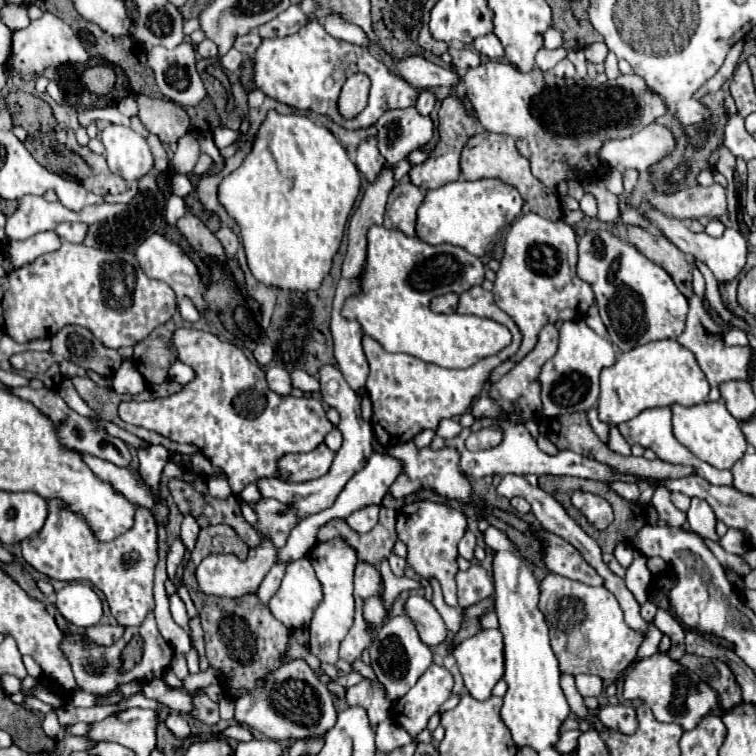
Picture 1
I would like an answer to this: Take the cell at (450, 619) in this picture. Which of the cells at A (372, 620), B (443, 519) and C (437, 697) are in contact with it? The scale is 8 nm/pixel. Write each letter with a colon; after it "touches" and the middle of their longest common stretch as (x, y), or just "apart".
A: apart
B: touches (442, 594)
C: apart

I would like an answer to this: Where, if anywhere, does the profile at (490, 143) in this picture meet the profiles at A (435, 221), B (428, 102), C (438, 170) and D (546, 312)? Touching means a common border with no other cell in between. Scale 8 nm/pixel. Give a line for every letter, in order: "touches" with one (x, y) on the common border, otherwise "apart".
A: touches (502, 181)
B: apart
C: touches (462, 150)
D: touches (542, 216)

